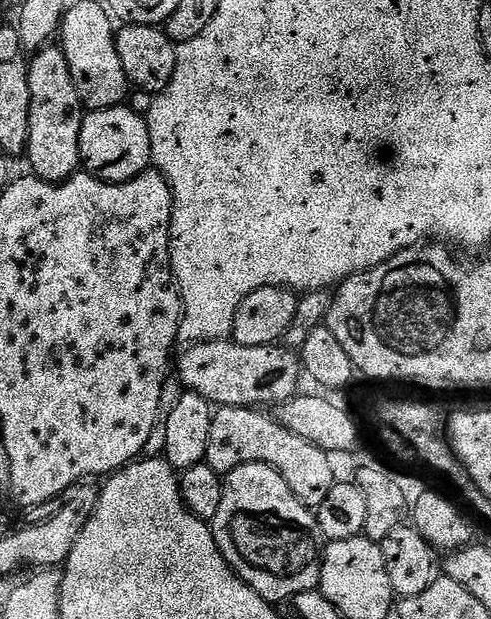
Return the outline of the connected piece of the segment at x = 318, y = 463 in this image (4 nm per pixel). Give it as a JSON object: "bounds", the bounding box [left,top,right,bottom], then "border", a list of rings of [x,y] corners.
{"bounds":[206,405,337,506],"border":[[[224,405],[216,408],[211,414],[206,465],[220,475],[226,475],[245,463],[265,463],[277,470],[285,483],[289,483],[289,491],[293,491],[303,505],[319,506],[337,484],[332,454],[301,439],[301,435],[293,435],[293,431],[267,413],[270,412],[255,407],[246,409]]]}

